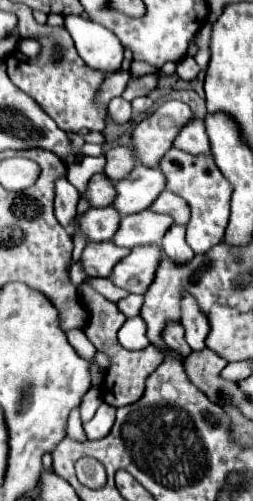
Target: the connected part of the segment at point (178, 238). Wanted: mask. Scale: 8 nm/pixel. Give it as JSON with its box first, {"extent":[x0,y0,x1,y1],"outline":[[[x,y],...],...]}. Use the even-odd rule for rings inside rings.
{"extent":[162,224,194,264],"outline":[[[174,224],[174,226],[168,230],[168,234],[164,236],[162,248],[164,248],[168,260],[174,262],[174,264],[190,262],[192,256],[194,256],[192,250],[190,250],[190,246],[188,246],[186,240],[184,240],[184,226],[178,226],[178,224]]]}

